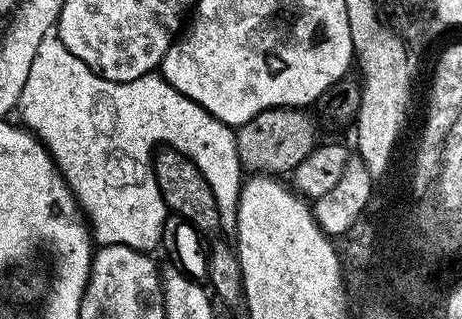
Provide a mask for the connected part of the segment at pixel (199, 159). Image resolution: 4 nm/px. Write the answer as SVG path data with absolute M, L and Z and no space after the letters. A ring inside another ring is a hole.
M50 35L43 39L43 43L39 43L39 51L35 51L35 61L31 63L31 71L27 75L27 83L23 83L23 91L21 92L21 100L19 102L20 120L23 122L24 128L28 129L42 146L49 152L54 165L57 167L62 179L69 184L69 190L73 192L73 198L77 200L78 206L91 230L91 237L98 246L109 244L122 244L125 247L136 249L142 243L141 236L145 233L145 228L150 225L153 228L153 234L150 235L149 241L154 247L160 246L161 234L157 232L163 224L163 214L166 212L165 204L163 203L163 195L159 191L159 187L151 190L147 194L140 193L139 190L133 189L133 185L137 185L137 181L141 181L141 173L137 173L137 169L121 169L121 165L145 165L145 169L153 169L153 161L155 150L158 147L168 147L176 152L183 154L189 161L193 161L197 165L199 171L205 177L207 183L212 187L212 193L217 200L217 206L220 209L220 232L227 234L229 237L234 236L237 231L237 211L238 199L241 197L241 187L243 184L243 166L237 158L237 139L234 130L230 126L225 125L219 119L215 119L203 107L199 107L199 103L195 103L191 99L187 99L175 87L171 87L165 78L160 75L150 75L140 77L139 79L131 79L130 81L108 81L97 76L93 70L87 67L87 63L83 63L75 55L71 55L71 51L67 51L67 47L63 47L60 37ZM146 201L149 204L149 213L145 209L141 209L141 204Z

